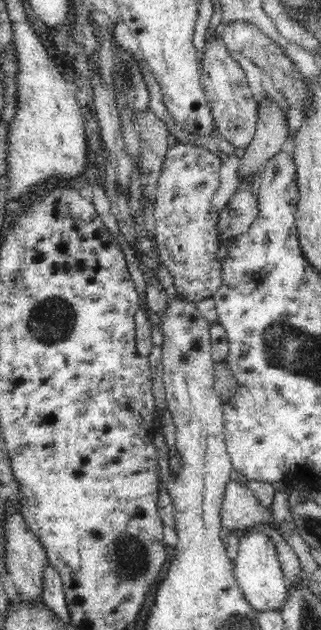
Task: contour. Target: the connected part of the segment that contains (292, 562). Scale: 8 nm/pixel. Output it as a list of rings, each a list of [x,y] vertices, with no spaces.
[[[258,523],[258,525],[252,525],[245,529],[233,529],[226,533],[231,533],[237,537],[241,537],[250,528],[260,527],[260,530],[264,534],[270,536],[270,540],[274,542],[275,548],[280,559],[281,568],[283,569],[285,584],[287,587],[291,587],[294,583],[300,585],[302,581],[302,568],[298,555],[294,552],[294,548],[288,544],[288,542],[279,534],[278,529],[272,523]]]

